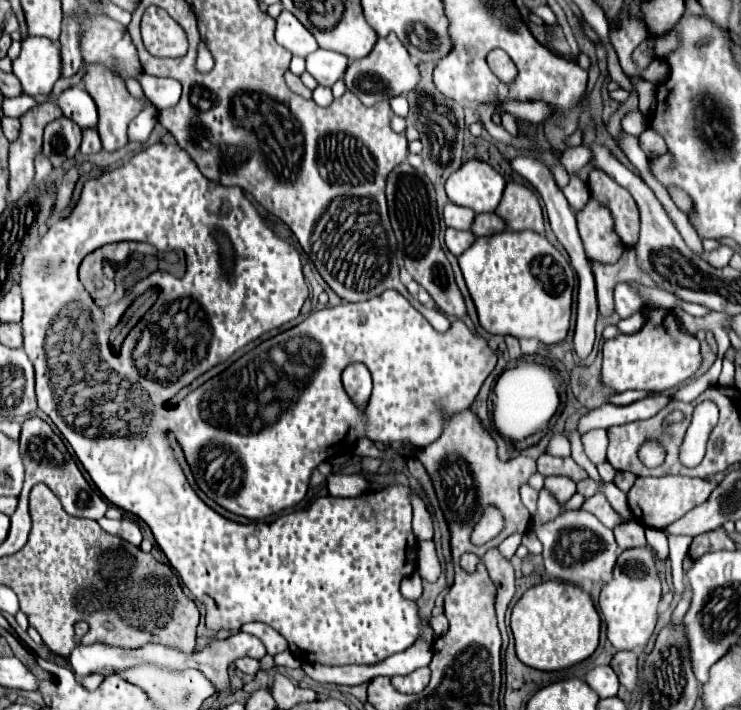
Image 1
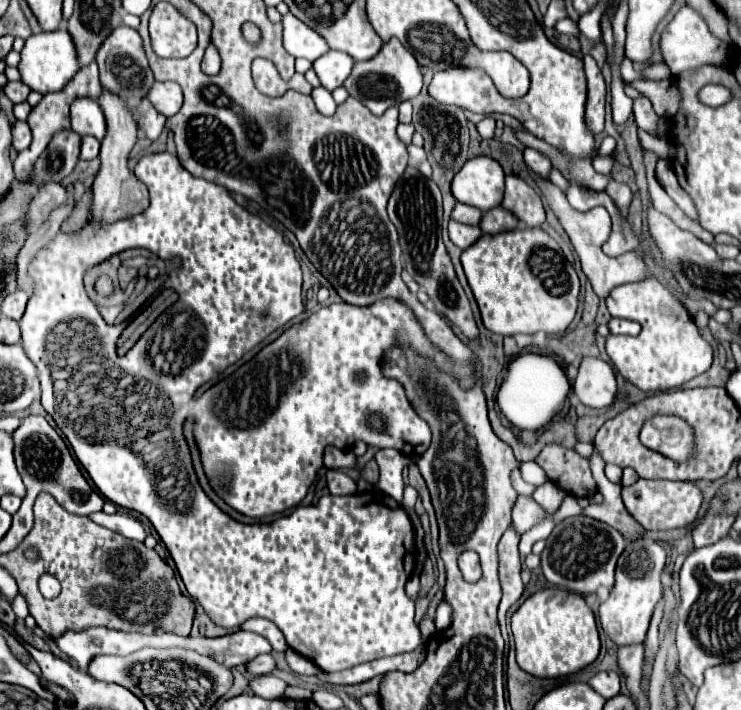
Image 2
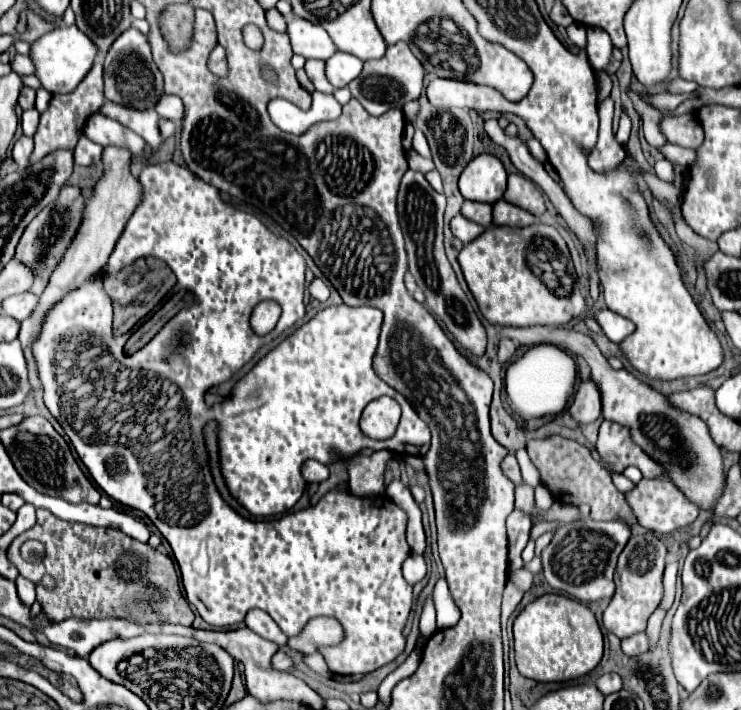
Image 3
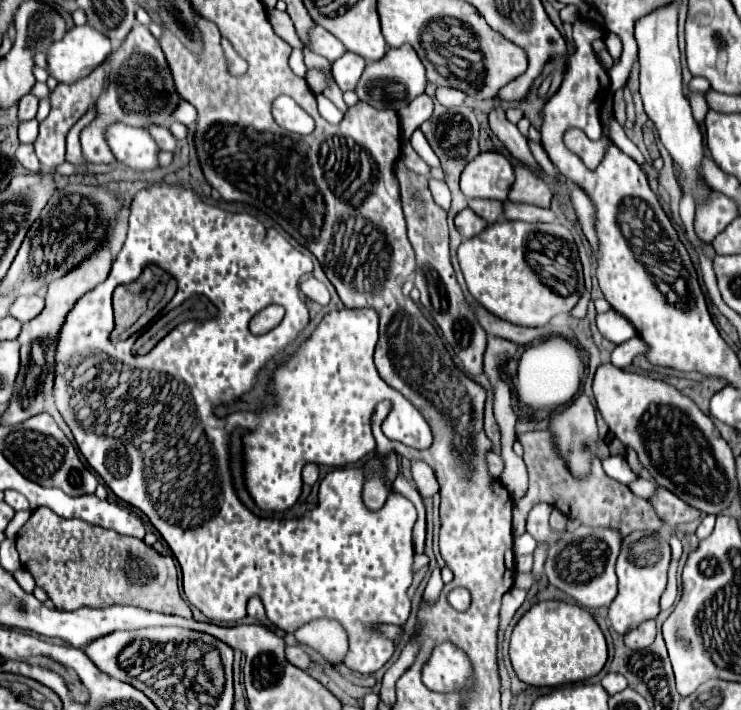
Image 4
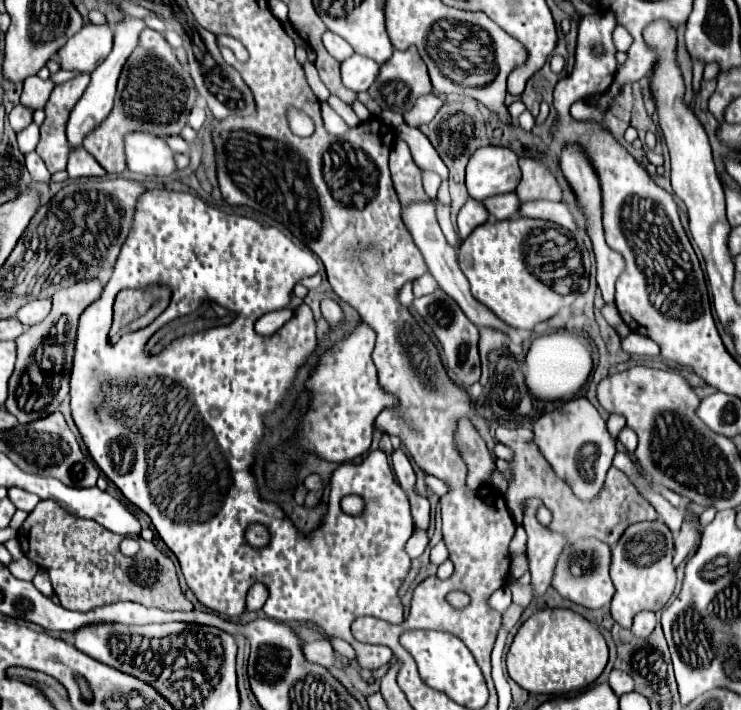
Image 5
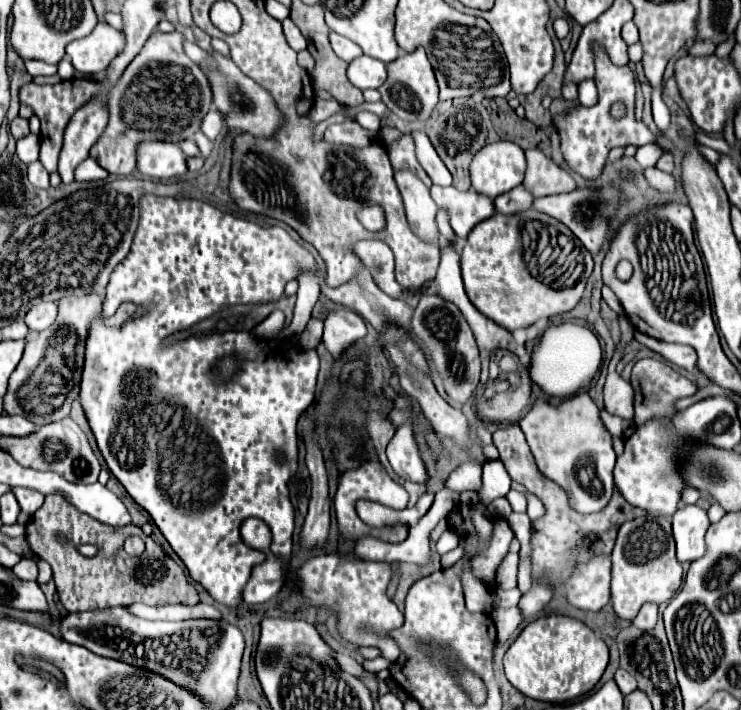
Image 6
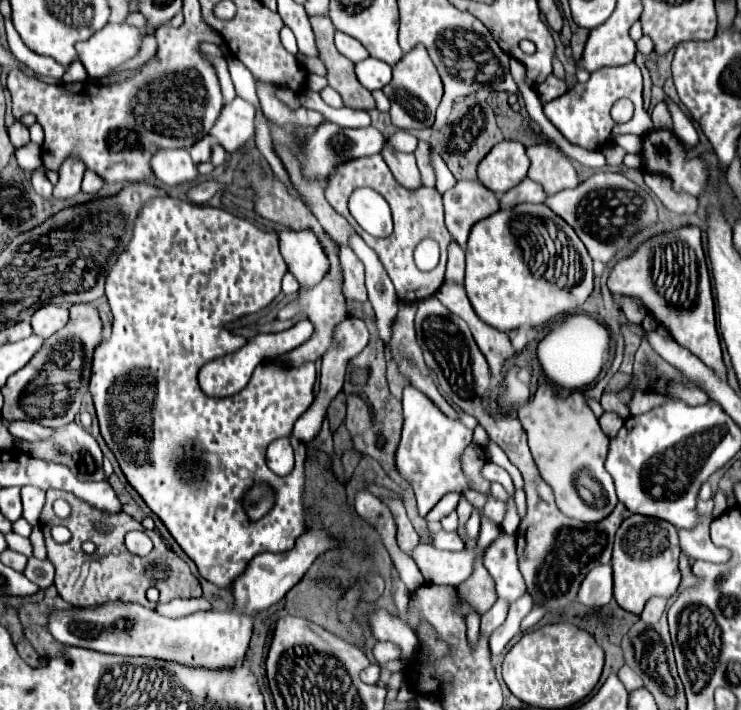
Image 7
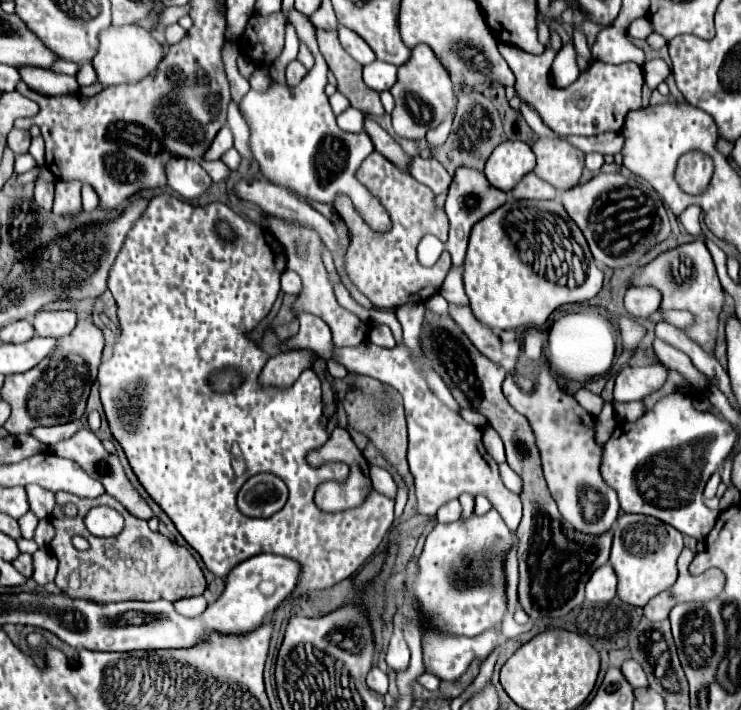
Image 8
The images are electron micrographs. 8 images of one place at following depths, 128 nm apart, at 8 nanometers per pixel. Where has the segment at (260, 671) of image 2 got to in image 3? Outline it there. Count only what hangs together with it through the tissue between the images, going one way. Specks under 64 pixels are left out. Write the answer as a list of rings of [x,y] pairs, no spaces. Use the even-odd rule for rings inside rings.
[[[278,650],[278,652],[272,656],[272,668],[274,668],[274,670],[282,670],[282,672],[290,672],[290,670],[292,670],[292,660],[290,660],[282,650]]]

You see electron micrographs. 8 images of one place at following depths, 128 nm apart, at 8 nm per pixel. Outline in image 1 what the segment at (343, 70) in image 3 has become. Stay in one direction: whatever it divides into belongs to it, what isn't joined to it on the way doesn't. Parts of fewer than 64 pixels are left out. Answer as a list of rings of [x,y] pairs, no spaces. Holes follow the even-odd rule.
[[[318,48],[310,56],[306,56],[306,70],[322,86],[332,86],[336,80],[344,76],[346,68],[348,68],[348,58],[344,54],[336,54],[336,52]]]

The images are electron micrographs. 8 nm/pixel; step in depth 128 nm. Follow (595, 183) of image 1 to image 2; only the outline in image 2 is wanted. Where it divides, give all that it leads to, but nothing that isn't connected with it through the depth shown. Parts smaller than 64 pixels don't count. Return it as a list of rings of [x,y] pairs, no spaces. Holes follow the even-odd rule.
[[[610,180],[604,192],[614,200],[614,204],[620,210],[620,214],[626,218],[628,216],[628,210],[630,210],[630,204],[632,204],[632,198],[634,198],[634,192],[626,184],[616,182],[616,180]]]

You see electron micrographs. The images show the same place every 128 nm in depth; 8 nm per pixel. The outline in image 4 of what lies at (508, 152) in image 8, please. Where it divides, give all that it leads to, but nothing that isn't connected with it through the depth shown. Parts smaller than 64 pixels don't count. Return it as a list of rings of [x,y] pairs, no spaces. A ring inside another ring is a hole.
[[[482,152],[466,164],[460,176],[460,190],[466,198],[506,200],[514,182],[514,170],[508,158],[498,152]]]

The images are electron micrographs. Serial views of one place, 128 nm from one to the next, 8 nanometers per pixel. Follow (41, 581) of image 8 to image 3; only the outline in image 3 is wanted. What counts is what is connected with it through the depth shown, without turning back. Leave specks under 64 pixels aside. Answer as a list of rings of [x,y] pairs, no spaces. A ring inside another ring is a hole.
[[[18,576],[16,578],[16,590],[18,590],[18,598],[24,606],[32,606],[34,600],[36,600],[36,594],[34,594],[34,584],[28,582],[26,578]]]

